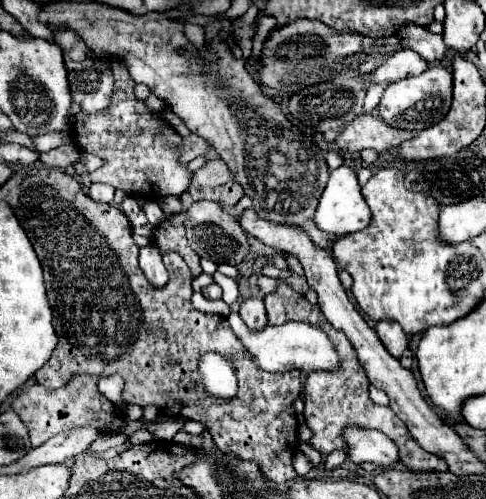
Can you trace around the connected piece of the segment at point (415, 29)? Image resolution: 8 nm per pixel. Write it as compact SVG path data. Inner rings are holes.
M415 23L401 25L397 35L405 47L417 51L423 59L427 59L427 63L431 63L431 65L441 63L443 53L445 53L445 43L443 43L441 35L435 35L427 27L421 27Z

